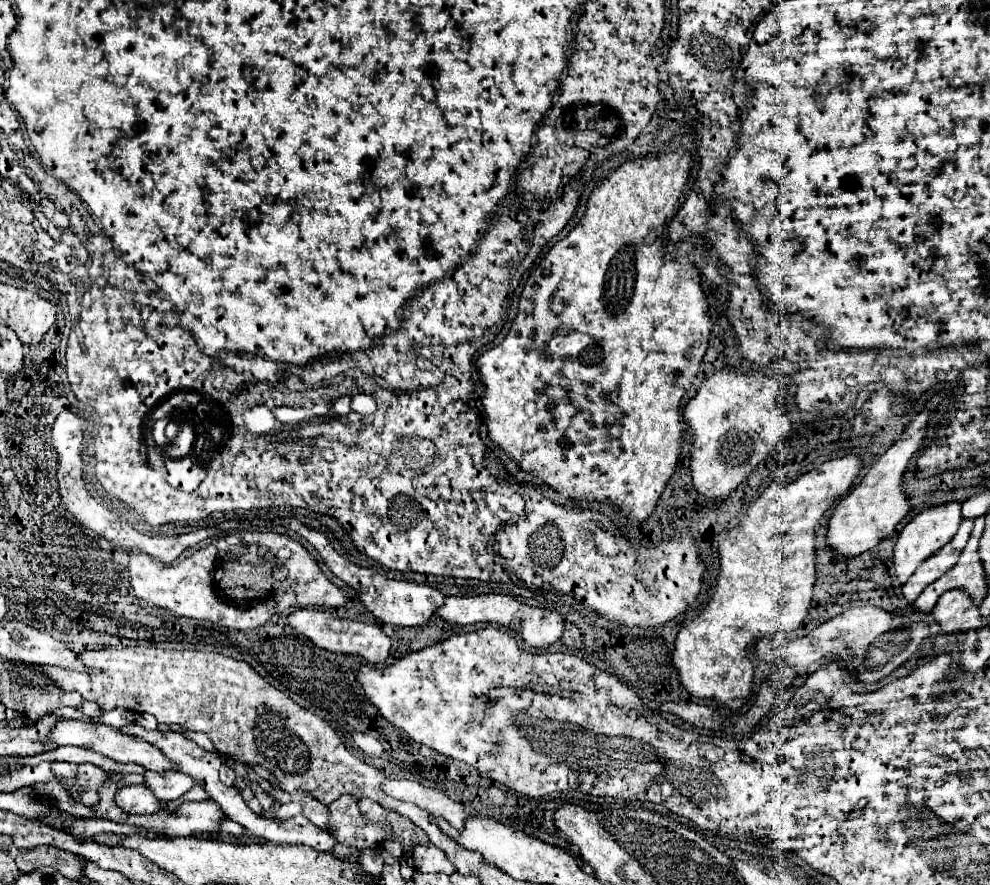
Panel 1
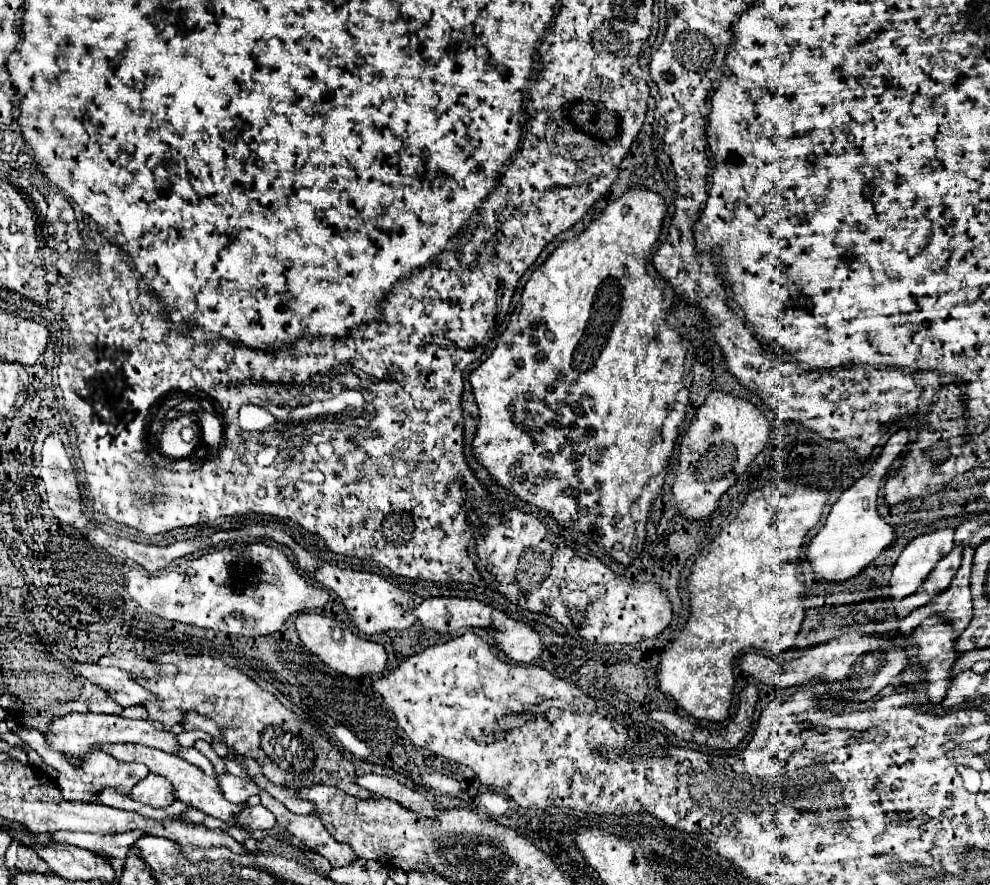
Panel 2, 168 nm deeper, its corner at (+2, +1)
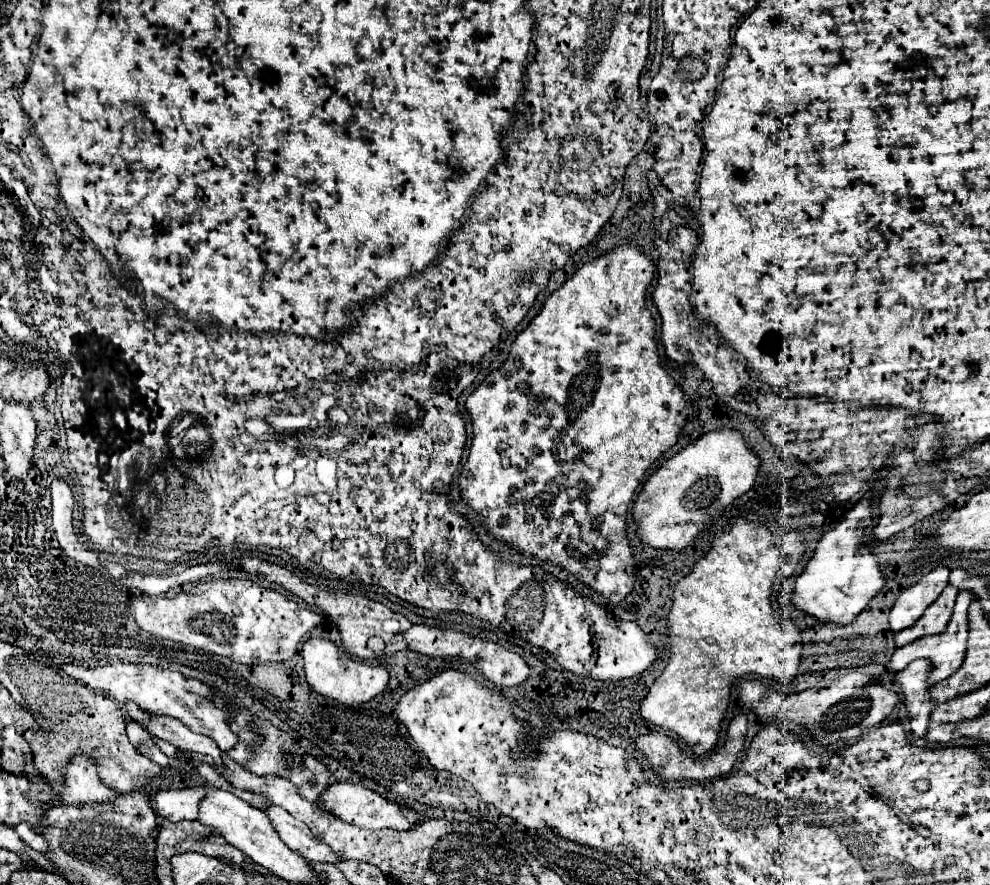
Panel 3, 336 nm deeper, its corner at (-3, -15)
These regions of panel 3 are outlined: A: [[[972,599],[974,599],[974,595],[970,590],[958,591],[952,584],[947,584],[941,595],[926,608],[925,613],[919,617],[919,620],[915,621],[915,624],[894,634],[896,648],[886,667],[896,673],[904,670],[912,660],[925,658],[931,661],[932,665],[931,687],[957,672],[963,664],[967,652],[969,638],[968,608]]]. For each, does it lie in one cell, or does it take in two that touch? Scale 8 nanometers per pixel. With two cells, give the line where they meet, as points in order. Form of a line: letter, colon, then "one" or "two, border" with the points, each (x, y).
A: two, border (958, 591), (953, 611), (941, 631), (921, 635), (917, 639), (896, 647)

